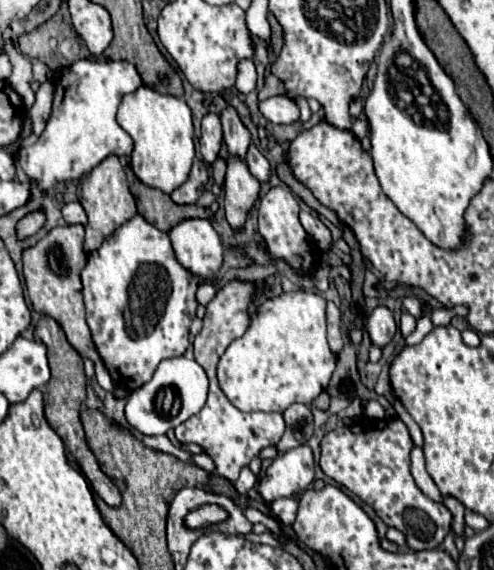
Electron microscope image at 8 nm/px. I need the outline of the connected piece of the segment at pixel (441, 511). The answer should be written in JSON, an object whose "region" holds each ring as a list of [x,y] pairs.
{"region":[[[362,418],[350,426],[340,426],[338,430],[328,432],[322,438],[322,456],[320,456],[320,468],[322,472],[340,482],[340,486],[348,488],[352,494],[356,494],[362,502],[374,508],[374,512],[392,528],[398,528],[406,536],[408,550],[436,550],[444,542],[446,534],[450,532],[452,514],[444,504],[438,504],[430,500],[416,484],[414,476],[410,472],[410,448],[414,446],[410,432],[406,424],[400,418],[384,418],[384,420],[370,420]]]}

